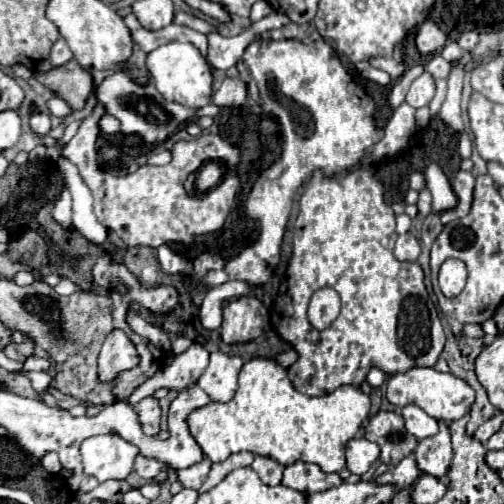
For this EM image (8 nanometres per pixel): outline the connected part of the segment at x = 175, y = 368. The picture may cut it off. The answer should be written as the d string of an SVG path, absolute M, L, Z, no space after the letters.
M192 343L184 353L176 355L170 365L162 367L154 377L150 377L144 385L140 385L126 401L134 405L140 399L152 395L160 387L172 389L172 391L186 389L188 385L200 379L200 375L208 367L208 359L210 359L210 353L200 343Z

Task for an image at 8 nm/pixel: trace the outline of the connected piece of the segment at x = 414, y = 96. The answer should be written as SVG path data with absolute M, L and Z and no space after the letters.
M426 71L426 73L422 73L412 85L410 85L410 89L408 89L408 95L406 95L406 103L408 105L412 105L412 107L426 107L430 101L432 101L432 97L434 97L434 89L436 89L436 85L434 85L434 79L432 79L432 75Z

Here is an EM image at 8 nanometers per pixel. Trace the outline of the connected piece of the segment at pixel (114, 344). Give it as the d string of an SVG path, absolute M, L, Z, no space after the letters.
M112 331L98 355L98 379L100 383L110 383L118 373L136 367L140 361L132 341L124 335L124 331Z

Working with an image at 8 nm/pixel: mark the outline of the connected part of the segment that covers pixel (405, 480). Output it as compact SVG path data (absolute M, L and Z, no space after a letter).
M408 455L394 469L386 471L384 475L378 475L374 481L376 481L376 485L388 485L390 483L396 489L404 489L404 487L410 487L418 479L418 475L420 475L420 471L416 467L414 455Z

